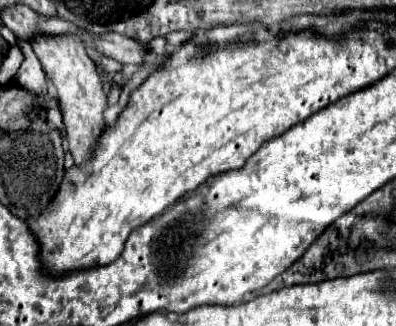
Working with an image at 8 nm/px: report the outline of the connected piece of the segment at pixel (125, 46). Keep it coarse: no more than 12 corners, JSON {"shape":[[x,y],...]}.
{"shape":[[116,32],[94,38],[94,46],[120,64],[142,68],[144,44]]}

